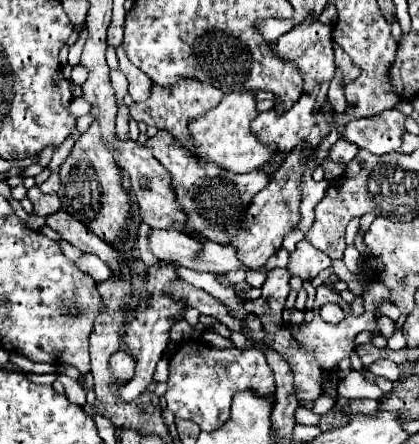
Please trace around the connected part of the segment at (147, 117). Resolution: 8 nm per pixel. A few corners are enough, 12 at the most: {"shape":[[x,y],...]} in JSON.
{"shape":[[201,81],[153,85],[129,111],[195,151],[189,123],[223,99]]}

